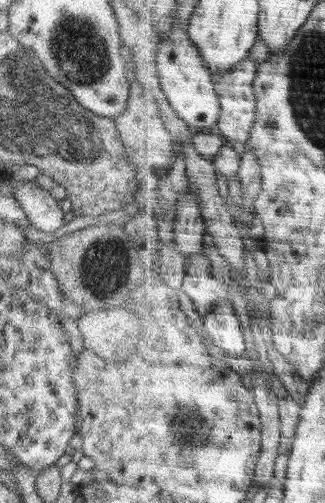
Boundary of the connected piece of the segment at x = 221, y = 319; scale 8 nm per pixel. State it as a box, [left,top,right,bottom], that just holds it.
[203,299,247,357]

